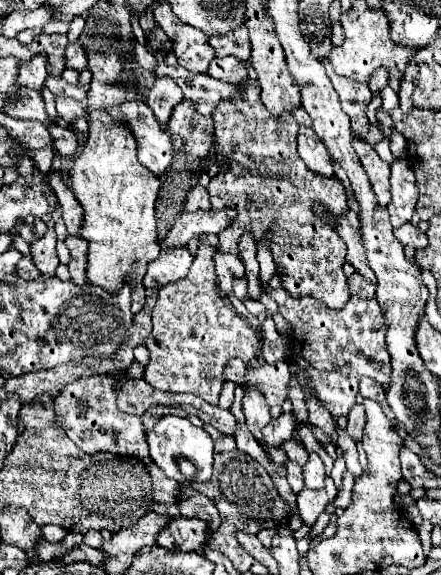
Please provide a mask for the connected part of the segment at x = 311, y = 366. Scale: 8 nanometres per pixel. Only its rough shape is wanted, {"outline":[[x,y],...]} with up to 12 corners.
{"outline":[[358,272],[326,310],[268,290],[292,324],[290,368],[340,418],[358,382],[390,380],[376,286]]}

